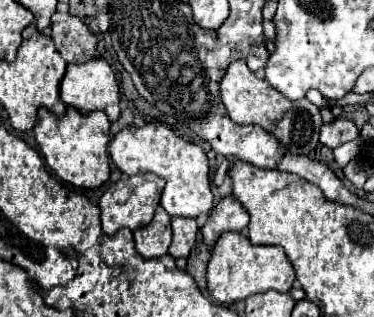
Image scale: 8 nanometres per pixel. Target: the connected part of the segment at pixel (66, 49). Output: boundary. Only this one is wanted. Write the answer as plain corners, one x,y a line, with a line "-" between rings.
68,16
64,22
54,22
52,40
68,64
84,64
98,56
98,38
76,16

